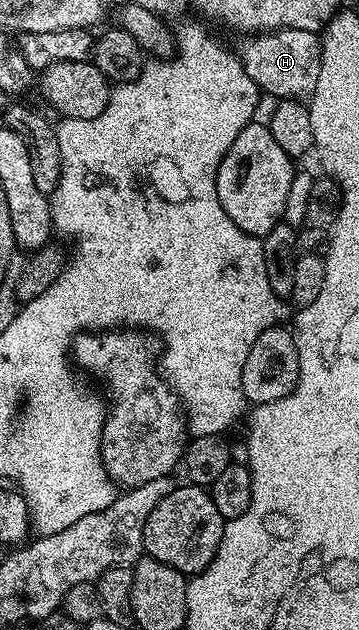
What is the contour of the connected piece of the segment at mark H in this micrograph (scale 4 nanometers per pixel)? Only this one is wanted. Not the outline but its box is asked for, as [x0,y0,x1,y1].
[240,29,322,100]

